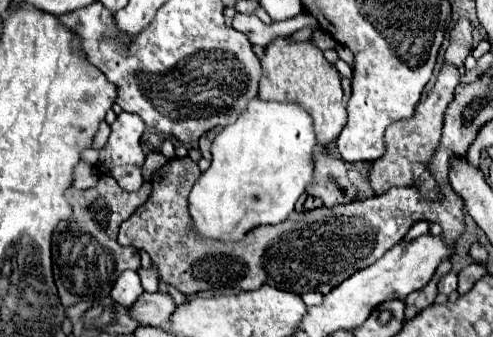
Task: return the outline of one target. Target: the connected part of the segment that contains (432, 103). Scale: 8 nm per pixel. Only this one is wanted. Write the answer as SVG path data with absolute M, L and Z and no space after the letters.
M444 63L432 91L428 93L428 99L418 103L414 115L408 119L396 121L396 123L392 123L392 127L386 129L386 135L384 135L386 153L372 163L372 171L370 171L370 183L376 191L376 195L386 193L390 187L402 187L408 183L416 183L420 187L420 193L426 199L436 199L436 195L438 195L436 181L428 173L428 161L438 147L442 123L444 123L444 111L446 111L448 103L454 99L454 89L456 89L458 81L460 81L458 67L450 67L450 63Z

